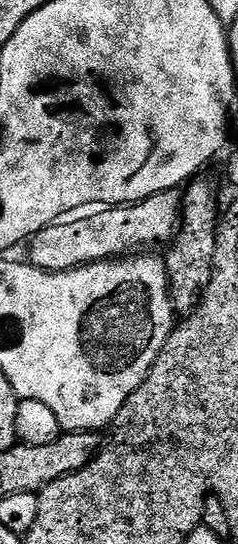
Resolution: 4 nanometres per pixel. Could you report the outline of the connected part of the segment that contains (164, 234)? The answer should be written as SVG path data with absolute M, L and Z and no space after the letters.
M178 190L162 191L139 203L99 209L70 221L50 223L29 241L30 266L43 273L73 271L89 263L102 263L105 259L127 257L154 248L151 247L154 243L166 244L177 230L180 206L181 195Z

